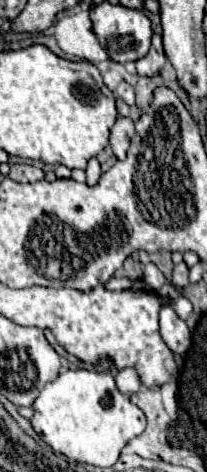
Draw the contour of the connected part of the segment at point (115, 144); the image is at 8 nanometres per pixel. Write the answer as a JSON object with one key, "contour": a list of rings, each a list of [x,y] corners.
{"contour":[[[118,116],[116,124],[110,130],[110,144],[112,144],[112,150],[114,150],[116,158],[120,158],[120,160],[126,158],[132,136],[134,136],[134,122],[130,118]]]}

